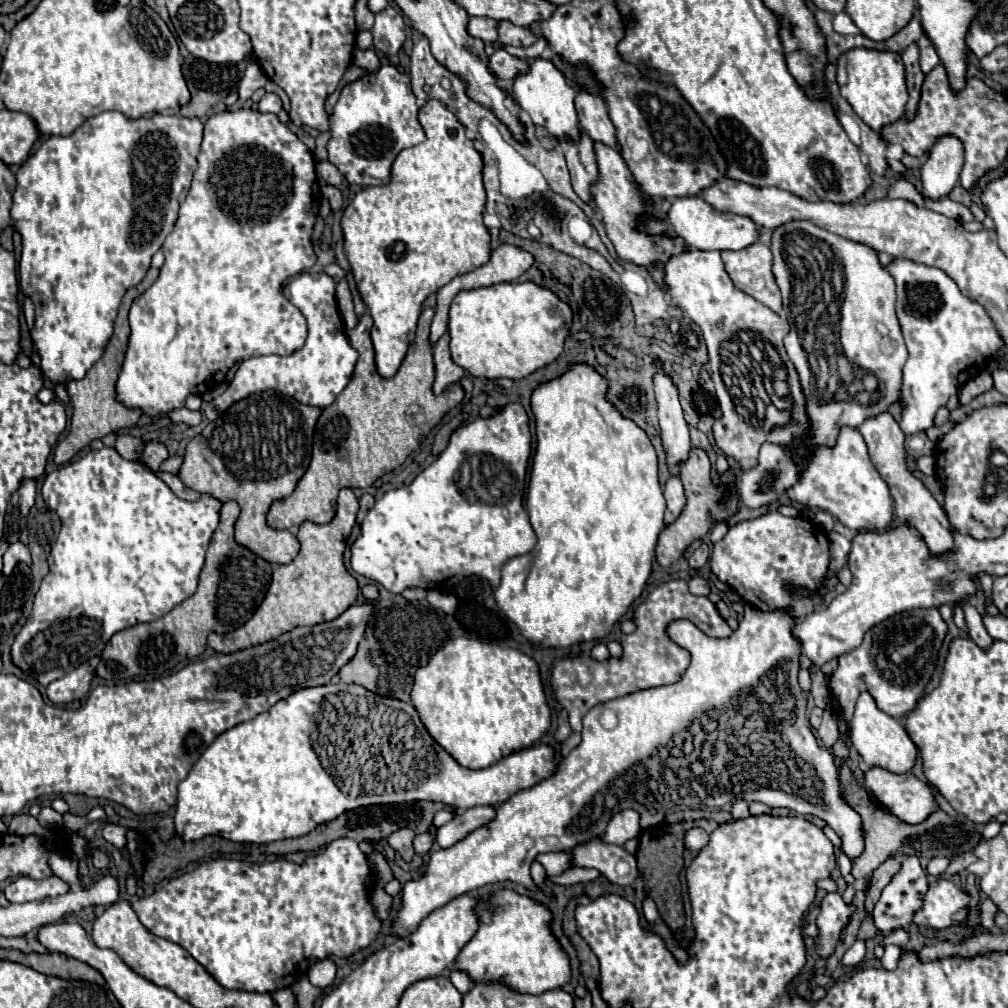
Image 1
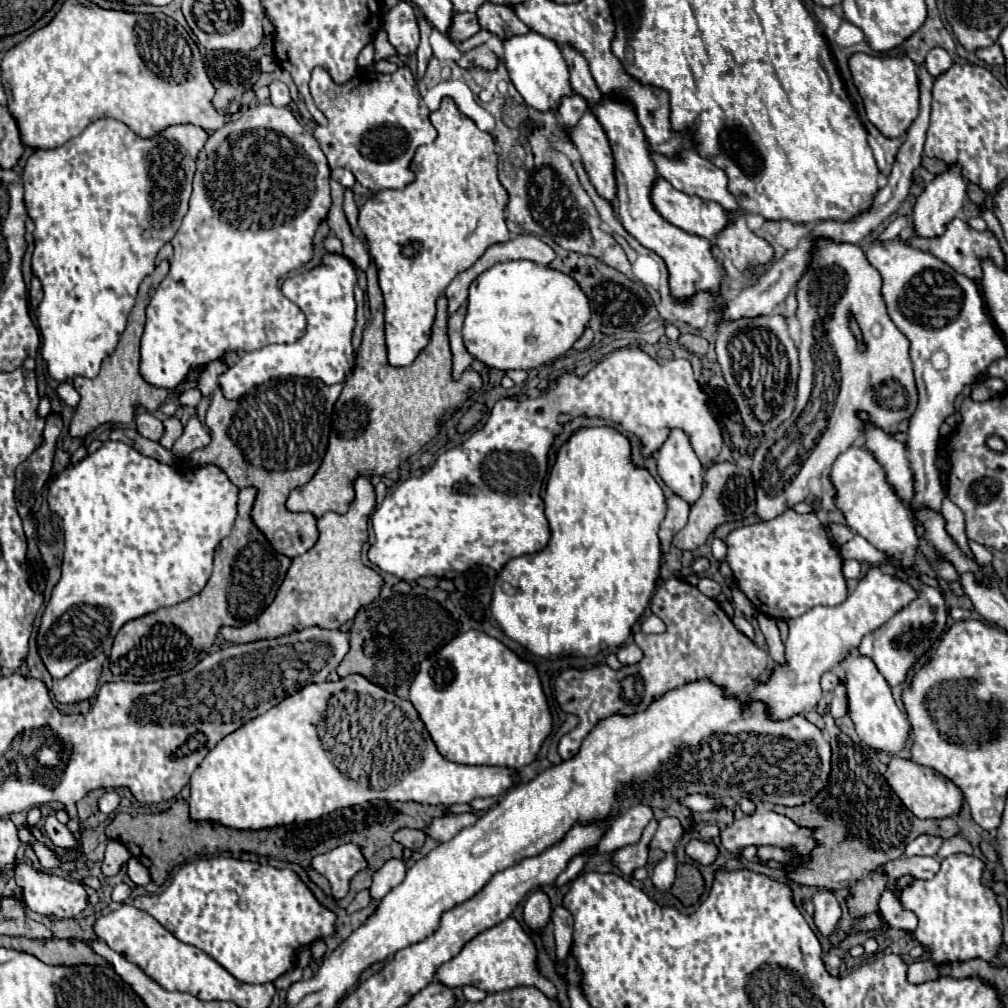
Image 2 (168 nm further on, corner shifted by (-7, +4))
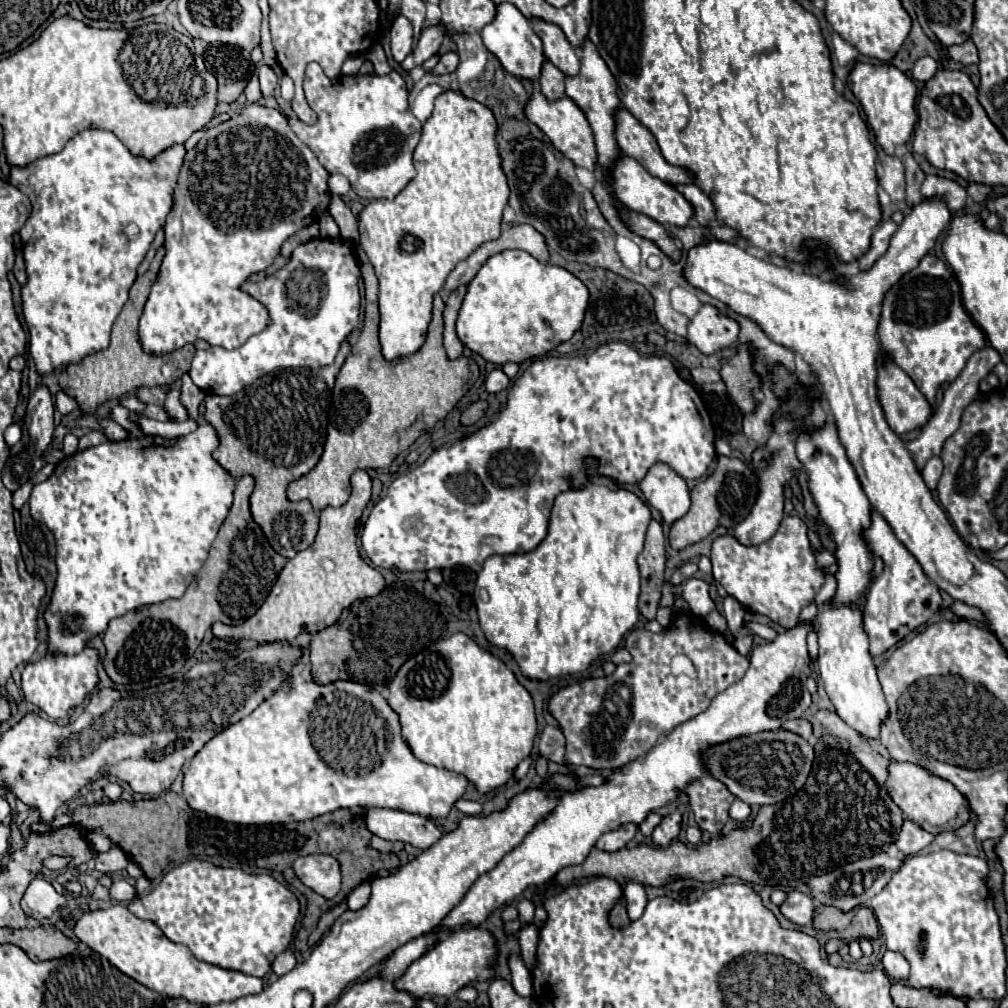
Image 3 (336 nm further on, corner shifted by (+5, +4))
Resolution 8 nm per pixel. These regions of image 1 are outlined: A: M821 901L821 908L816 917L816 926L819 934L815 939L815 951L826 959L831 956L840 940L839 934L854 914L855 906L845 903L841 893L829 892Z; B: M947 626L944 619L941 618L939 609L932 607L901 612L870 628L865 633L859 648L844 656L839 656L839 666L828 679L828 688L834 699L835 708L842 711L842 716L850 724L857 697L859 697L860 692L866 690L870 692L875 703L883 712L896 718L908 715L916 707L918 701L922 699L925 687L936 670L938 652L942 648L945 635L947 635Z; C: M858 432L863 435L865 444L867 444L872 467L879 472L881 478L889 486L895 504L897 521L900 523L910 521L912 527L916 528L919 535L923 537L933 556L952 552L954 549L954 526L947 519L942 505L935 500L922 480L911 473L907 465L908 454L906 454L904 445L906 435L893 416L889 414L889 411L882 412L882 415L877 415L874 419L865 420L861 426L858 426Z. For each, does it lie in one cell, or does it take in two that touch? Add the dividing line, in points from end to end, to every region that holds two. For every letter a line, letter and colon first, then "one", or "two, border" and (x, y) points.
A: one
B: one
C: one

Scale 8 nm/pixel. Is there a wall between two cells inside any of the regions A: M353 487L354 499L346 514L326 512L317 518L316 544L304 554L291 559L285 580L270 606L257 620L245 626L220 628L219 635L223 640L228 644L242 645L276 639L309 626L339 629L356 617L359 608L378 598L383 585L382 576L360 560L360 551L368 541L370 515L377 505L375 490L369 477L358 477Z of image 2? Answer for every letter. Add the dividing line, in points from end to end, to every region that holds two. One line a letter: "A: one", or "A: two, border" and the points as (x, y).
A: one

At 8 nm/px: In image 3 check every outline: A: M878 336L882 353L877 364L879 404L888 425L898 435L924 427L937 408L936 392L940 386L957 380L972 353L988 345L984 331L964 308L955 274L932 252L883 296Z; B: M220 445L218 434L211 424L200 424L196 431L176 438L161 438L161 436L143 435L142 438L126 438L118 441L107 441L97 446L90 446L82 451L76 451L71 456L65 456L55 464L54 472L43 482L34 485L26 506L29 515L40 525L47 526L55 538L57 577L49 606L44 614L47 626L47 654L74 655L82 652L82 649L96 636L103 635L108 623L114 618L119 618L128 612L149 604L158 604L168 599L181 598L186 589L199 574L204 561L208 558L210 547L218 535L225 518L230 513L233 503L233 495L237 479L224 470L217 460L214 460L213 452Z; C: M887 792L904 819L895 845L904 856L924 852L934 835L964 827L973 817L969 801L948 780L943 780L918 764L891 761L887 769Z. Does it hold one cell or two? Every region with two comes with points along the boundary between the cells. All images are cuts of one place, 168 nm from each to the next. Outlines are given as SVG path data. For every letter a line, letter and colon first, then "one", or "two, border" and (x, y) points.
A: two, border (882, 356), (893, 361), (914, 382), (917, 389), (934, 409)
B: one
C: two, border (904, 818), (912, 819), (933, 835)

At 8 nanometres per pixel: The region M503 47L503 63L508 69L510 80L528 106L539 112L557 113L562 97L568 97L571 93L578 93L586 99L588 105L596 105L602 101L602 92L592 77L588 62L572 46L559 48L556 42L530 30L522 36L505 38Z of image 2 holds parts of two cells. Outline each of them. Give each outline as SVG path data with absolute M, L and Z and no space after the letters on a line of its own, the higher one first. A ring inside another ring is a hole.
M533 30L522 36L505 38L503 47L503 63L508 69L510 80L526 104L539 112L557 113L562 97L568 97L573 93L568 65L562 57L561 48L556 42Z
M570 45L561 48L561 54L568 65L570 84L573 93L586 99L588 105L596 105L602 101L603 95L596 85L594 77L590 72L589 64L580 52Z

